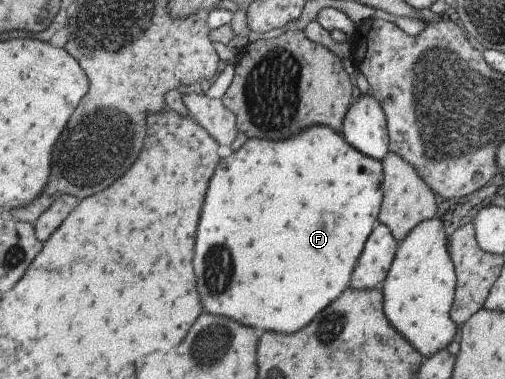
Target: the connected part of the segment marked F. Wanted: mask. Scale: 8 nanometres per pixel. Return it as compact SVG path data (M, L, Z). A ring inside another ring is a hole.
M312 127L300 137L292 137L288 141L260 141L250 139L240 149L227 152L224 161L220 163L220 169L216 169L216 177L212 179L208 201L204 205L204 217L200 221L200 233L196 241L196 273L198 273L198 289L200 297L204 297L204 313L216 313L222 317L230 317L234 321L240 321L242 325L262 329L262 331L274 331L274 333L298 333L308 323L312 323L330 303L336 301L336 297L348 287L350 273L354 269L354 263L362 251L362 245L368 237L368 233L374 231L378 207L380 207L380 183L382 181L382 166L378 160L368 157L352 146L342 137L342 133L330 127Z

